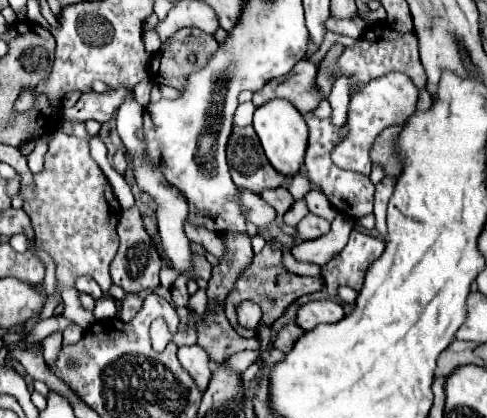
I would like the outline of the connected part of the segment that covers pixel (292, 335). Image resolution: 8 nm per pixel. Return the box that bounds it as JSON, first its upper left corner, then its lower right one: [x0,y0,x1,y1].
[271,322,303,352]

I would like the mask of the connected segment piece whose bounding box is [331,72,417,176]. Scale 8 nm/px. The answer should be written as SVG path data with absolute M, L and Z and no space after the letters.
M403 72L385 74L381 78L371 80L367 86L355 90L351 94L349 114L347 114L347 122L343 126L347 130L347 134L331 152L331 160L335 162L335 166L369 176L371 174L369 148L371 148L373 140L387 126L395 126L397 122L403 122L403 118L411 116L415 112L415 104L417 104L417 88L411 82L411 78L407 78L407 74L403 74Z

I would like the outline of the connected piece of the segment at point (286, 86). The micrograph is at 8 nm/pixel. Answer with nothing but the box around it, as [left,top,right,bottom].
[253,60,321,114]

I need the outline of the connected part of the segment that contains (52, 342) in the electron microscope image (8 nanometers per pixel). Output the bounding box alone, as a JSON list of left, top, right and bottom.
[43,332,61,364]

